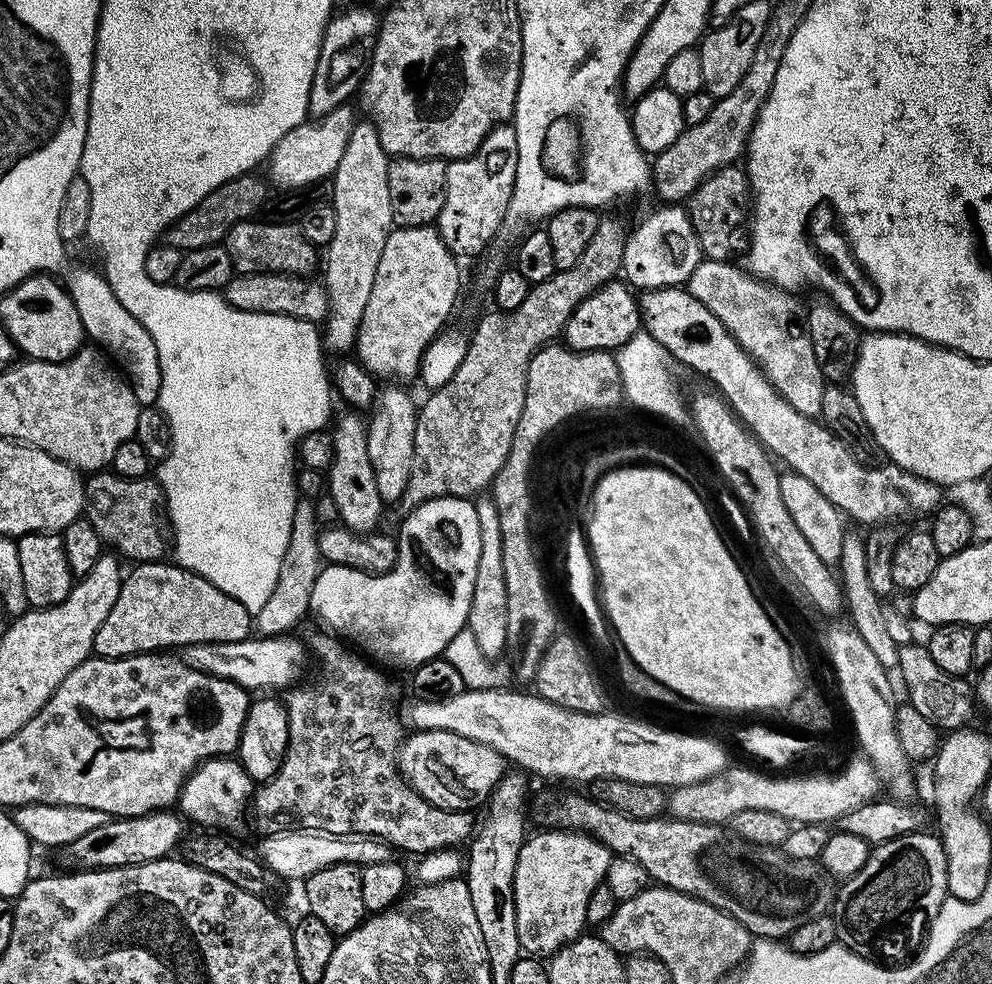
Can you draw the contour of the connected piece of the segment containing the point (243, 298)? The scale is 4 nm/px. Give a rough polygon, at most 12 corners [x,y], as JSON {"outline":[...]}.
{"outline":[[289,272],[233,275],[222,295],[238,310],[319,325],[328,290]]}

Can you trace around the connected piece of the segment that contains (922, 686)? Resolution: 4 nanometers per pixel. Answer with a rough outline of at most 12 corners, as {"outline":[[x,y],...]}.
{"outline":[[919,642],[900,645],[907,703],[939,730],[965,727],[974,688]]}

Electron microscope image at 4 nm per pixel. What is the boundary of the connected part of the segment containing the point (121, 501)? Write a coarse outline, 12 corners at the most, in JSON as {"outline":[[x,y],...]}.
{"outline":[[89,475],[86,518],[125,561],[165,559],[156,478]]}

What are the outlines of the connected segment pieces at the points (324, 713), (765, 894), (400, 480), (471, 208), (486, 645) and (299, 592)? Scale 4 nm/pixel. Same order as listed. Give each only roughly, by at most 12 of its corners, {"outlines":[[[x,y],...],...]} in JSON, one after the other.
{"outlines":[[[312,636],[320,677],[283,693],[261,833],[455,849],[473,813],[398,771],[406,724],[371,659]],[[576,792],[548,830],[588,833],[649,881],[756,938],[825,915],[823,864],[724,824],[634,818]],[[379,389],[366,451],[385,505],[403,501],[414,466],[417,401]],[[499,124],[473,156],[447,161],[436,219],[457,258],[496,238],[518,174]],[[490,498],[475,501],[482,554],[466,628],[481,654],[505,651],[502,526]],[[296,501],[290,542],[260,636],[285,635],[309,615],[321,567],[316,506]]]}

